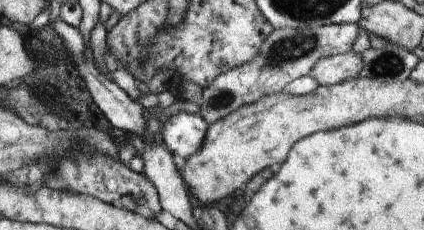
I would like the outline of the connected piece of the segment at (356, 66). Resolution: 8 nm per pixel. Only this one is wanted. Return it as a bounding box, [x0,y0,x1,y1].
[311,51,363,87]

